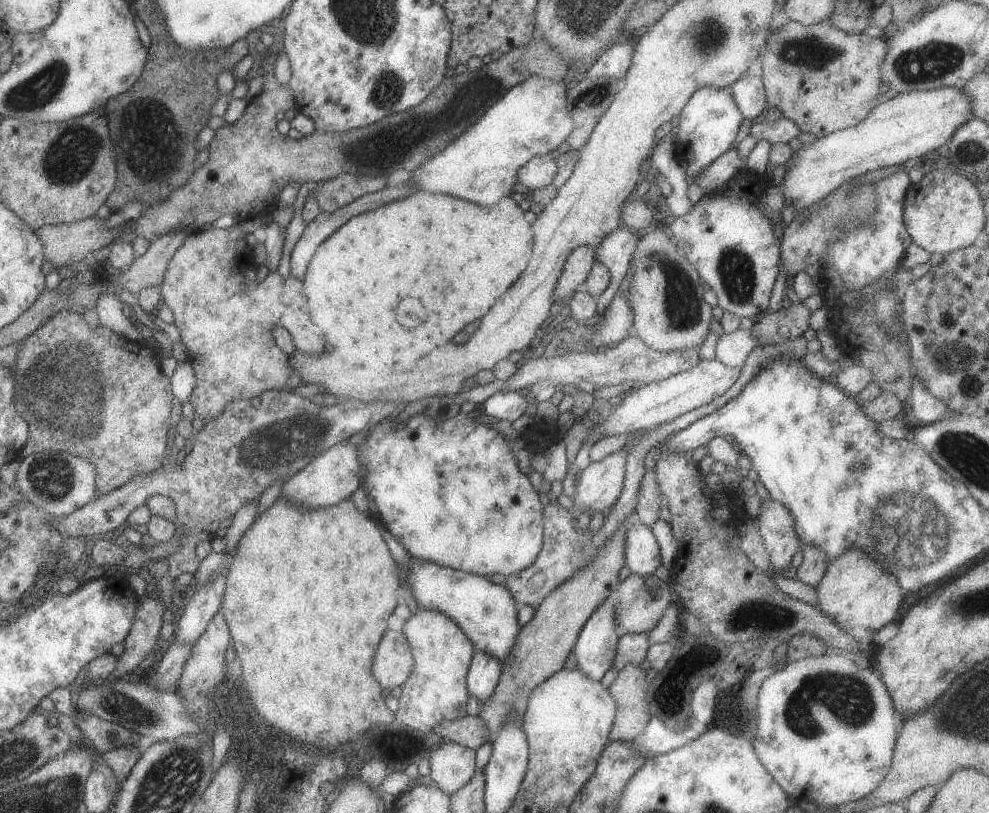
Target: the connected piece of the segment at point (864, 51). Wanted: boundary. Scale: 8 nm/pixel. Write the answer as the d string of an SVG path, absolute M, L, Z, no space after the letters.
M791 21L780 30L771 32L763 56L763 84L769 107L776 106L782 117L790 118L803 136L824 137L838 130L857 126L878 105L882 83L882 64L888 52L884 37L873 38L864 33L848 34L834 28L829 21L816 25L804 25Z

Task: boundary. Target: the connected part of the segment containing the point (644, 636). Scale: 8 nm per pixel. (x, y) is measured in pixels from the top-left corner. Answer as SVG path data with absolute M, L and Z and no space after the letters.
M630 633L621 636L617 644L614 668L619 671L630 663L641 666L646 665L650 645L648 633Z

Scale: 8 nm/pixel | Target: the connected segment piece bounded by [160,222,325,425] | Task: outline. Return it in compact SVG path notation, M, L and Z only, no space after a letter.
M242 222L230 227L230 230L220 230L218 227L207 227L207 229L200 228L199 230L194 230L194 232L190 233L184 244L174 253L174 256L170 259L170 262L167 266L167 271L165 272L165 279L161 284L161 296L162 296L162 304L166 304L172 310L175 316L175 325L180 329L182 333L182 342L184 346L186 346L186 352L189 352L189 361L193 366L195 375L196 375L196 386L194 390L192 390L192 394L189 396L194 408L195 414L198 414L202 419L204 424L208 422L210 419L218 419L221 410L228 404L229 402L234 402L242 399L251 399L255 396L258 396L261 392L267 390L277 390L278 386L283 386L283 390L287 390L289 388L296 388L298 386L304 385L301 378L293 372L289 365L289 355L284 353L278 345L276 345L276 339L272 337L272 331L277 327L281 326L282 328L286 328L288 332L293 337L294 346L299 351L308 353L308 354L320 354L324 350L324 334L321 331L319 326L314 324L314 321L311 317L311 310L304 294L304 285L303 279L297 279L293 277L291 274L284 278L282 277L278 271L269 271L265 281L258 281L258 290L260 290L260 286L262 286L262 296L246 296L246 286L242 286L244 284L244 272L240 270L244 264L244 260L242 258L238 258L238 254L236 254L236 248L238 246L242 246L242 244L238 244L238 242L234 242L234 238L236 238L236 234L234 234L234 228L239 228L241 230Z

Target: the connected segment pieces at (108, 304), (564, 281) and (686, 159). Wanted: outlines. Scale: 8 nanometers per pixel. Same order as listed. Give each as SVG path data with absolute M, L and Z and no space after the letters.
M106 291L97 296L95 302L96 312L100 322L133 341L138 341L140 344L144 342L142 336L138 333L135 326L126 318L123 313L123 302L114 292Z
M578 246L568 258L555 290L558 302L569 301L570 296L581 290L597 262L595 250L590 246Z
M702 88L689 100L682 113L675 121L676 156L689 185L696 172L706 170L718 156L725 154L733 147L734 140L745 117L736 106L730 90L725 88Z

